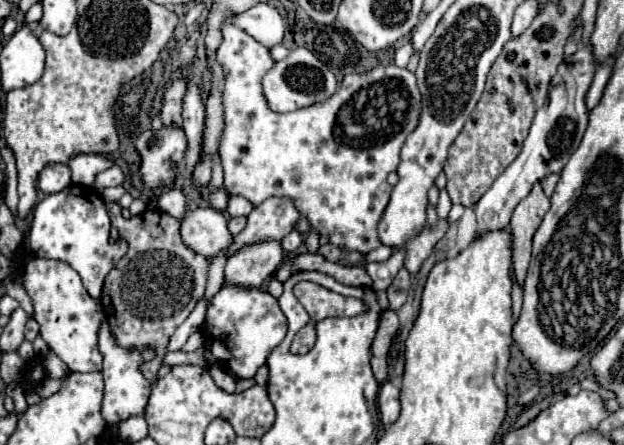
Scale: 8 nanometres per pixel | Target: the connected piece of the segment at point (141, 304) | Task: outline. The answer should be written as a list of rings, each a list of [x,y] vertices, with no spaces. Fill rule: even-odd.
[[[105,203],[111,225],[119,231],[119,237],[127,241],[127,253],[109,271],[103,285],[101,305],[111,331],[121,347],[147,347],[151,345],[157,355],[151,363],[143,363],[141,373],[145,379],[155,381],[157,371],[163,365],[169,337],[189,317],[197,301],[205,293],[209,259],[187,249],[177,237],[179,221],[161,209],[145,211],[143,215],[123,219],[119,203]]]

